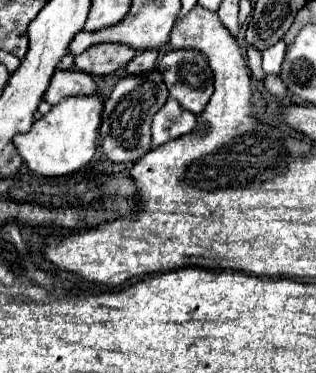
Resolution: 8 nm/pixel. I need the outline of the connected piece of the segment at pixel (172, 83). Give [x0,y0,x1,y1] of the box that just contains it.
[159,50,213,114]

